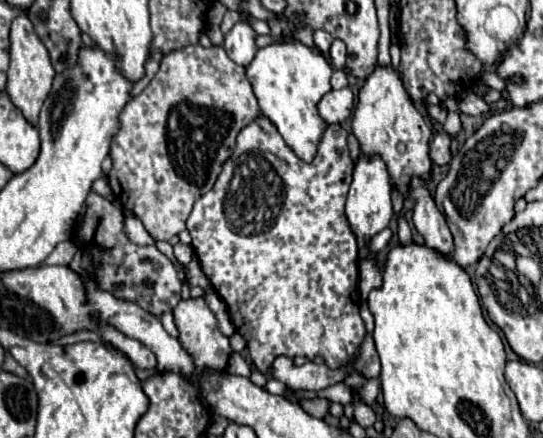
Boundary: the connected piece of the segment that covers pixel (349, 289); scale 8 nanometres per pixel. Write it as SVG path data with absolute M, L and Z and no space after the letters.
M257 117L253 123L249 123L239 133L237 147L235 147L231 159L223 165L223 171L221 171L215 187L209 193L205 193L201 199L197 199L193 205L193 211L187 219L187 229L189 229L191 239L193 239L191 245L195 249L195 255L201 263L201 269L207 275L211 287L227 303L229 317L235 325L235 331L245 339L247 349L249 349L249 357L253 359L255 367L263 375L269 375L271 363L275 361L275 355L287 355L291 359L293 357L305 357L307 361L313 361L317 355L321 355L329 367L341 367L355 355L359 343L365 337L365 323L359 315L359 293L357 293L357 277L359 277L357 241L355 241L355 235L351 233L347 217L345 217L345 199L347 199L347 191L351 185L351 175L353 175L353 161L351 161L349 149L347 149L347 133L341 125L329 125L327 127L327 131L319 143L317 159L313 163L305 163L287 147L287 143L283 141L279 131L275 129L275 125L267 117Z

